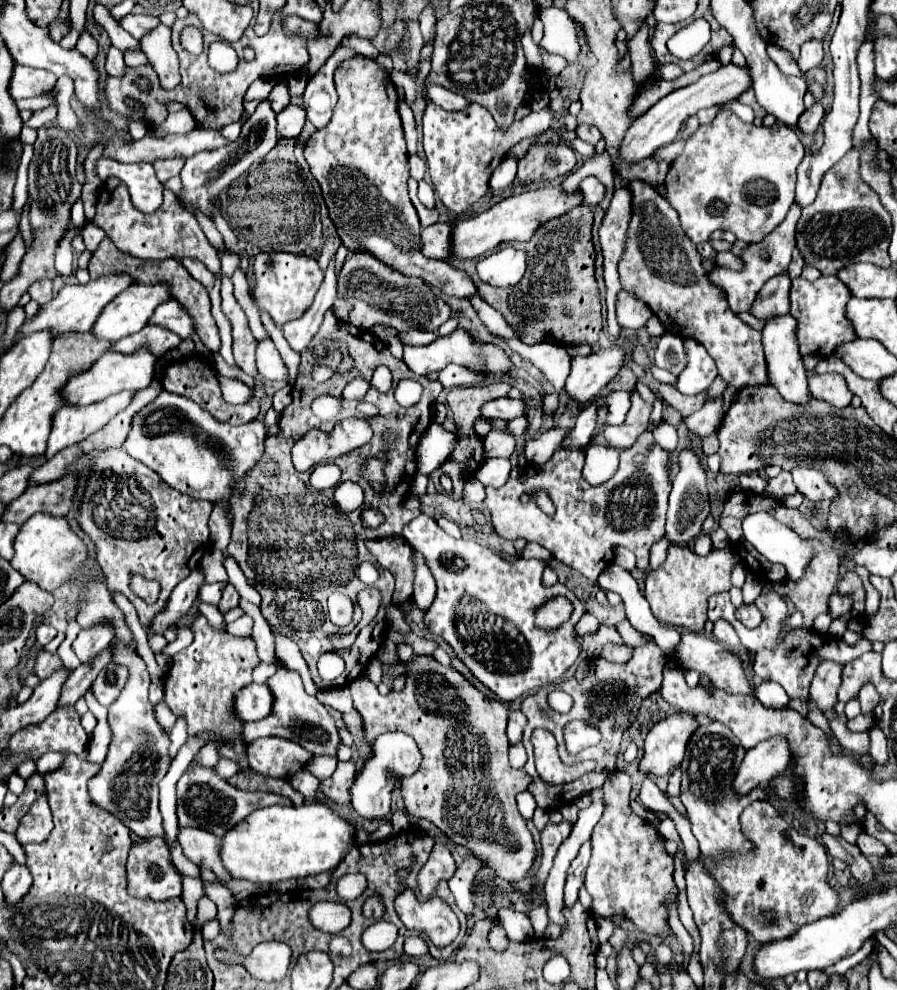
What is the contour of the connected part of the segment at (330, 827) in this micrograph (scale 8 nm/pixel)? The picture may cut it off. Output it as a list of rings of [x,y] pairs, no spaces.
[[[303,803],[299,807],[283,807],[283,805],[273,805],[273,807],[263,807],[253,811],[241,825],[233,827],[225,837],[221,839],[221,861],[225,869],[235,877],[235,879],[247,879],[253,883],[261,885],[273,885],[285,879],[303,879],[309,875],[319,875],[335,869],[347,855],[347,849],[355,845],[357,837],[347,819],[337,815],[329,805],[325,803]]]

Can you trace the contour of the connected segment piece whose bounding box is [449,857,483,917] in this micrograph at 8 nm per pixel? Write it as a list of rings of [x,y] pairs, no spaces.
[[[465,859],[455,875],[449,879],[449,889],[451,893],[455,895],[455,901],[457,901],[457,907],[469,917],[471,911],[473,911],[473,901],[471,901],[471,887],[473,887],[473,877],[475,873],[479,871],[483,863],[479,859]]]

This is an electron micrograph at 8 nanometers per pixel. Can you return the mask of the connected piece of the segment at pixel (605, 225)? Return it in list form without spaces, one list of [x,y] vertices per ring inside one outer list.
[[[621,187],[615,191],[611,205],[605,211],[601,227],[599,227],[599,243],[601,243],[601,253],[603,253],[603,279],[607,287],[607,327],[608,332],[616,339],[621,336],[621,327],[617,323],[615,309],[617,291],[621,289],[617,261],[621,257],[621,249],[625,243],[629,217],[631,217],[631,193],[627,187]]]

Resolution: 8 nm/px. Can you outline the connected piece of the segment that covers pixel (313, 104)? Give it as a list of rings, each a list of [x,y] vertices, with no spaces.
[[[337,47],[335,53],[325,61],[325,65],[309,77],[309,83],[305,87],[305,107],[309,121],[315,125],[315,129],[323,129],[329,123],[329,117],[333,115],[337,103],[333,73],[337,71],[337,65],[355,55],[357,51],[351,47]]]

